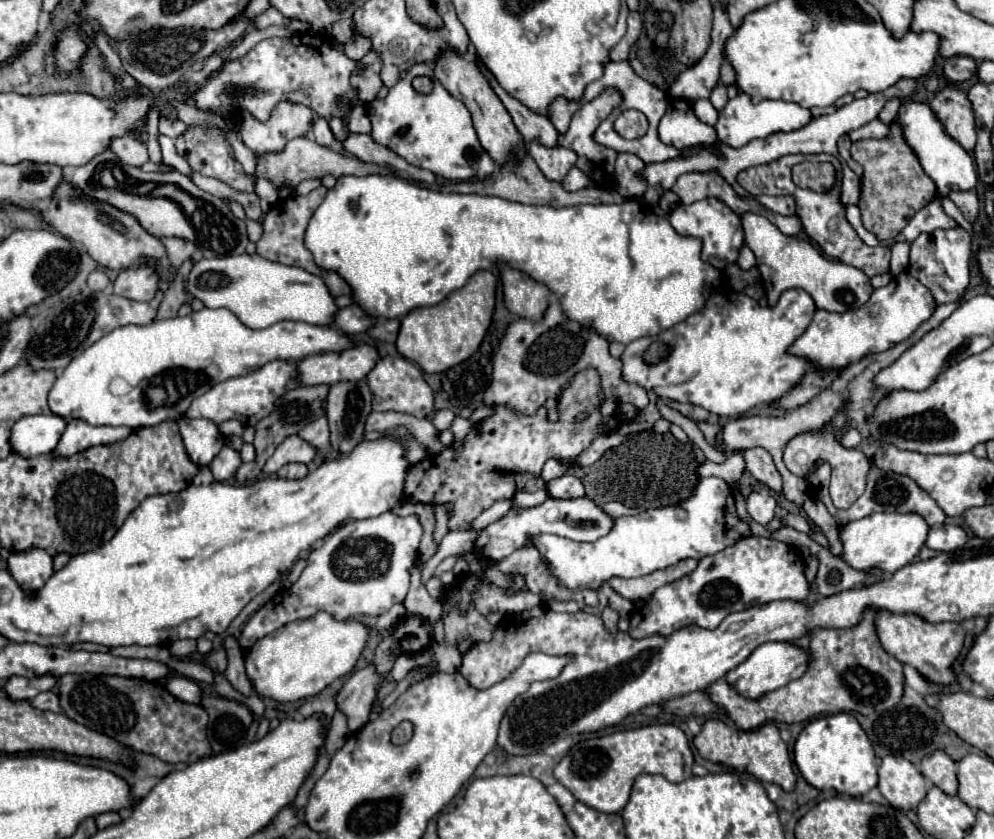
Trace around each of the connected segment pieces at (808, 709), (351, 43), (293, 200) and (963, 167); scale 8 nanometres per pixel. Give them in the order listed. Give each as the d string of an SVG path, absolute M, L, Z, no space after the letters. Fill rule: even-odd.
M867 607L863 611L863 619L849 629L813 629L809 645L813 659L809 663L807 673L801 679L795 679L777 691L771 691L759 699L747 699L735 693L735 687L727 685L727 679L723 677L709 685L707 695L711 703L719 705L733 719L733 723L745 731L757 729L767 721L801 723L823 713L855 711L861 715L869 715L873 711L887 711L903 695L903 675L901 663L889 653L885 655L885 649L881 647L879 637L875 633L873 617L875 611Z
M353 33L351 39L345 43L345 53L351 57L351 59L361 59L367 51L371 49L371 41L367 41L367 37L363 37L361 33Z
M319 187L319 189L311 191L311 193L305 195L305 197L301 197L301 195L289 195L289 197L285 197L285 199L279 199L279 201L269 209L269 213L267 213L265 219L263 219L263 235L261 235L261 239L257 241L257 253L259 253L261 257L265 257L265 259L271 259L271 261L277 261L277 263L283 263L283 265L295 265L295 267L301 267L301 269L305 269L305 271L309 271L309 273L319 275L319 277L325 281L325 285L329 287L329 291L331 291L333 297L351 295L353 289L349 287L349 283L347 283L343 277L339 277L335 271L319 269L319 267L315 265L311 253L309 253L307 247L303 245L303 231L305 231L305 227L307 227L307 223L309 223L309 219L311 219L311 215L313 215L313 211L315 211L315 209L319 207L319 203L323 201L325 193L327 193L327 189L325 189L325 187Z
M907 101L901 105L897 121L903 125L903 135L909 147L915 151L915 155L921 161L923 171L935 181L937 191L941 195L947 195L947 189L951 191L971 191L977 187L977 171L971 155L961 149L959 143L955 143L949 135L945 135L943 125L935 119L933 111L925 103Z

